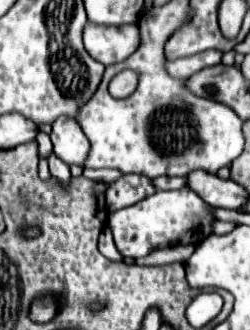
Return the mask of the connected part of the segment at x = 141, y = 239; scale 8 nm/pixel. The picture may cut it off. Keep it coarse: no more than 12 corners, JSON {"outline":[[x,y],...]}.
{"outline":[[188,188],[110,214],[122,256],[198,244],[210,206]]}

